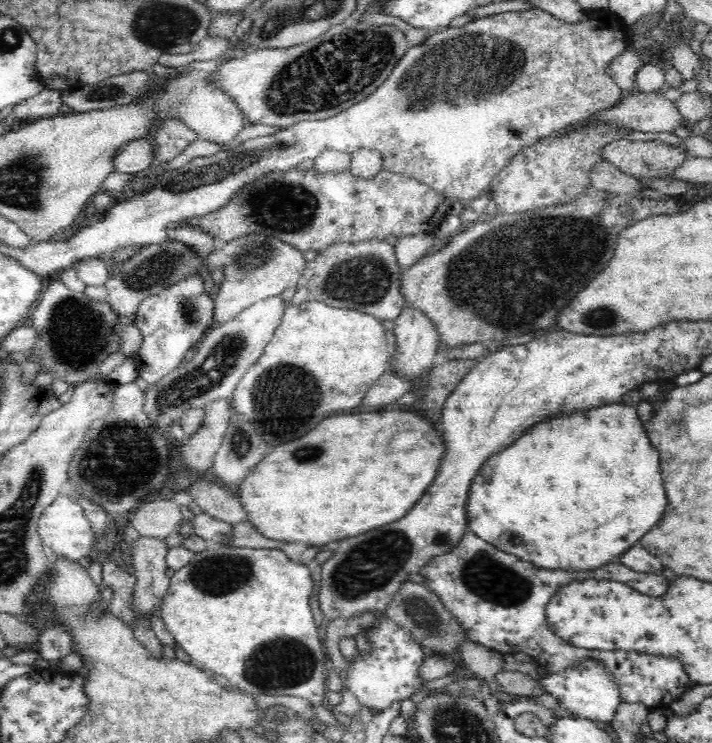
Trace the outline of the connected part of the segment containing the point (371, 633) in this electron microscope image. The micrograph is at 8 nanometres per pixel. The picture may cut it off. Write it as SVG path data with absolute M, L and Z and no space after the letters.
M382 614L376 622L363 630L372 640L372 654L356 652L358 660L348 662L347 679L342 680L362 703L364 708L376 708L384 711L390 708L393 702L402 703L411 698L422 688L422 680L418 678L418 670L422 666L428 652L423 646L409 633L409 630L400 628L389 616Z

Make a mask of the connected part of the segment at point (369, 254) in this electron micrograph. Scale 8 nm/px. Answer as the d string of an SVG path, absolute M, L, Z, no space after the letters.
M387 241L339 243L307 262L297 282L292 305L310 301L324 302L328 306L359 310L381 321L396 320L406 306L400 291L402 268L398 265L394 249Z

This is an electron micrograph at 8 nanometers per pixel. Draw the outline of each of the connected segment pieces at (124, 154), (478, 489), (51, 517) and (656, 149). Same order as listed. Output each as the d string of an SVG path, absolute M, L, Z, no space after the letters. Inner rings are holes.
M149 138L129 140L113 154L113 171L122 174L138 173L149 167L152 157L153 144Z
M622 403L612 406L600 406L586 412L576 412L570 416L558 416L554 420L534 424L534 430L524 434L514 446L502 450L502 454L490 456L486 464L480 468L478 476L470 484L470 497L466 503L466 517L468 517L467 530L479 536L482 540L494 545L498 550L513 554L520 560L531 562L534 566L544 570L598 570L604 564L617 562L626 550L630 550L638 540L648 534L662 518L666 510L666 490L664 478L660 474L660 458L658 450L652 448L646 430L642 430L642 422L638 418L637 407L622 406Z
M67 491L55 498L54 502L42 512L42 516L39 518L38 532L50 555L72 559L72 561L86 558L97 539L88 517L84 514L82 504Z
M616 140L602 150L604 160L637 179L664 178L689 157L684 148L660 140Z

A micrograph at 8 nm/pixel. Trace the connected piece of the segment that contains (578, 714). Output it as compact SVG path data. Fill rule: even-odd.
M594 657L584 659L560 672L549 672L548 675L536 677L536 679L544 694L554 696L560 703L560 707L570 712L570 715L577 719L600 721L610 725L613 722L615 712L623 703L620 687L616 683L614 675L610 673L610 669L606 669Z

